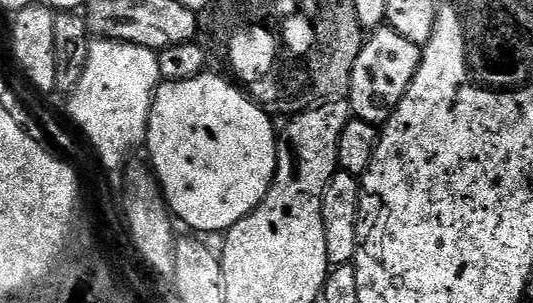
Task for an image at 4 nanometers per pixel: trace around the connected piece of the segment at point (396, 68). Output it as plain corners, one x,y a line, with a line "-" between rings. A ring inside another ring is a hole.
384,23
378,29
370,30
361,47
361,55
357,55
357,63
353,63
353,79
349,83
347,96
352,118
382,127
401,103
409,83
413,83
413,75
417,75
422,58
420,46
397,35
397,31
393,31
390,25

